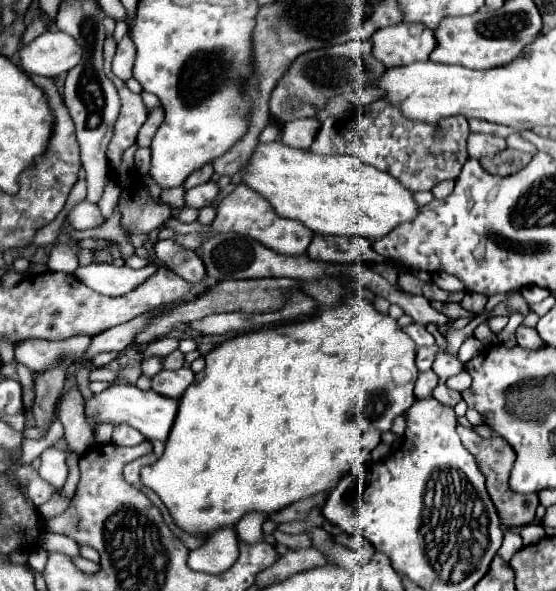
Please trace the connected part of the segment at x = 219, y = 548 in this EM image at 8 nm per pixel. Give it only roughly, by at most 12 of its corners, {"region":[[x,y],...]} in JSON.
{"region":[[235,526],[189,552],[197,572],[221,574],[239,556]]}

